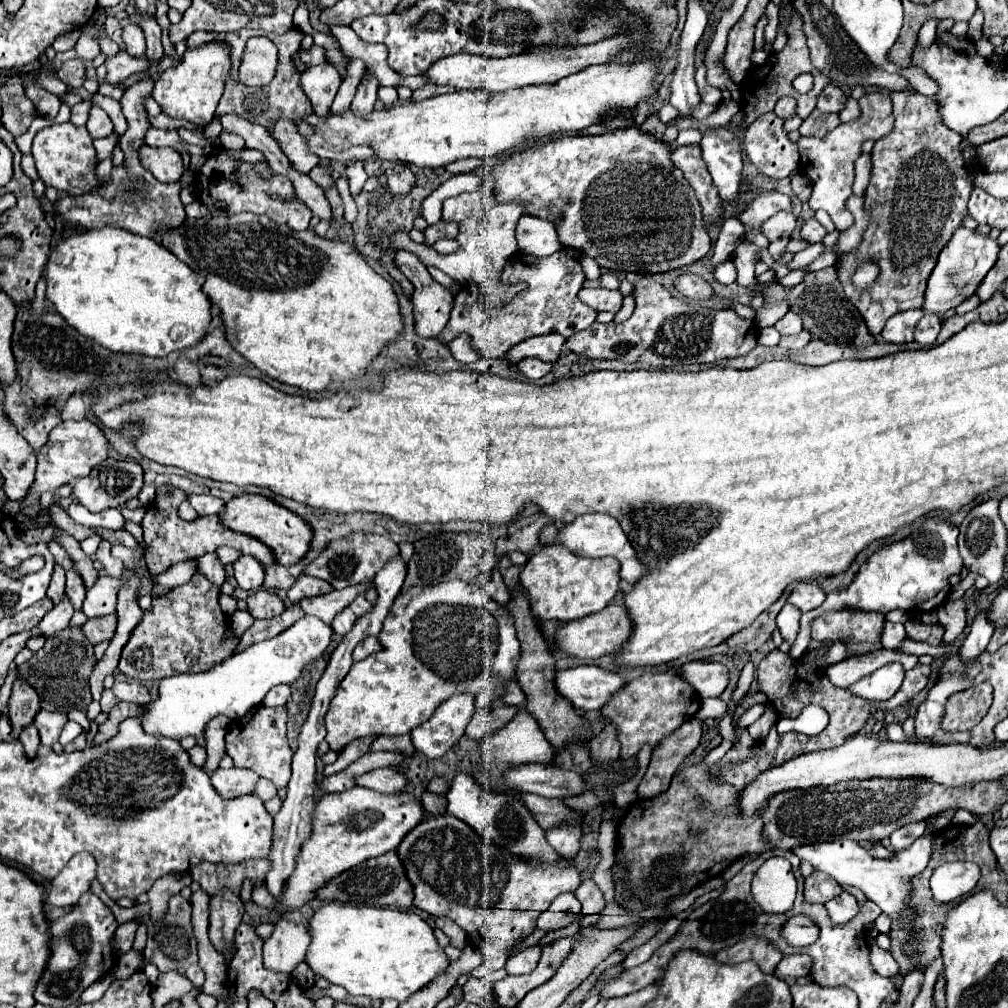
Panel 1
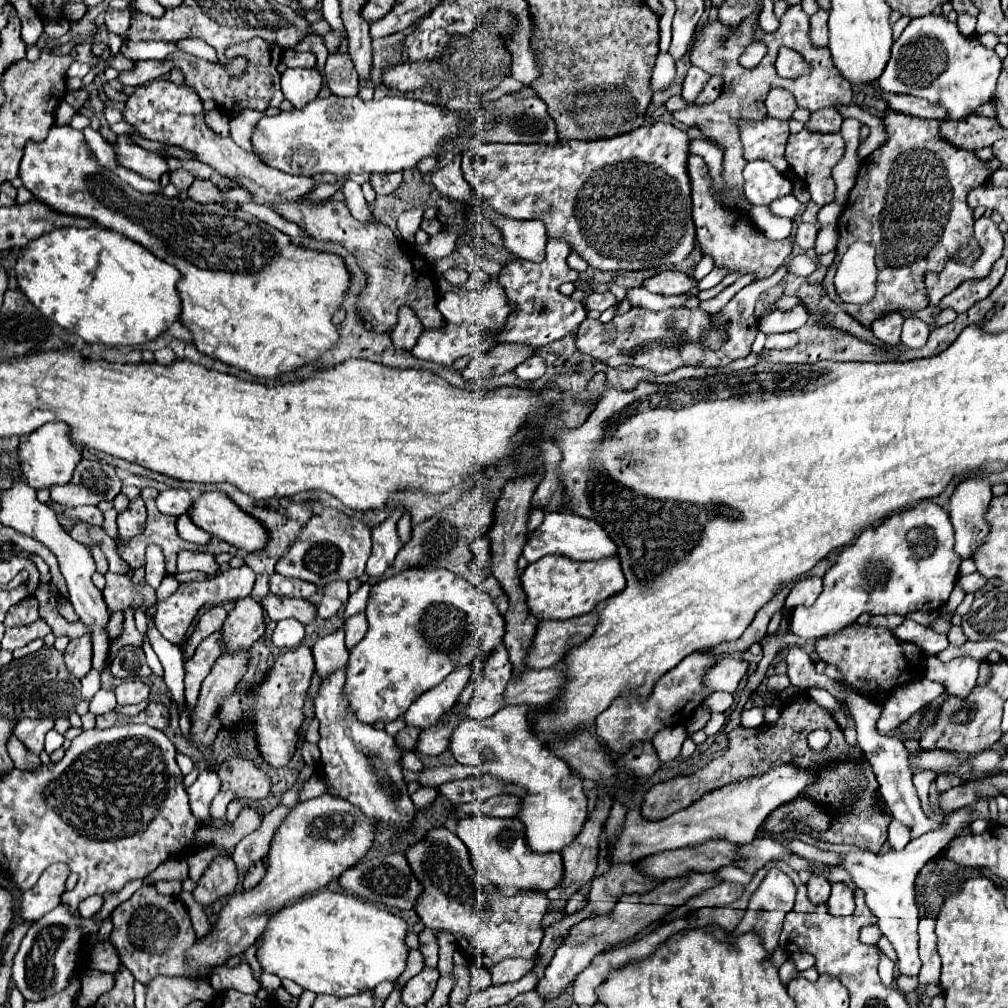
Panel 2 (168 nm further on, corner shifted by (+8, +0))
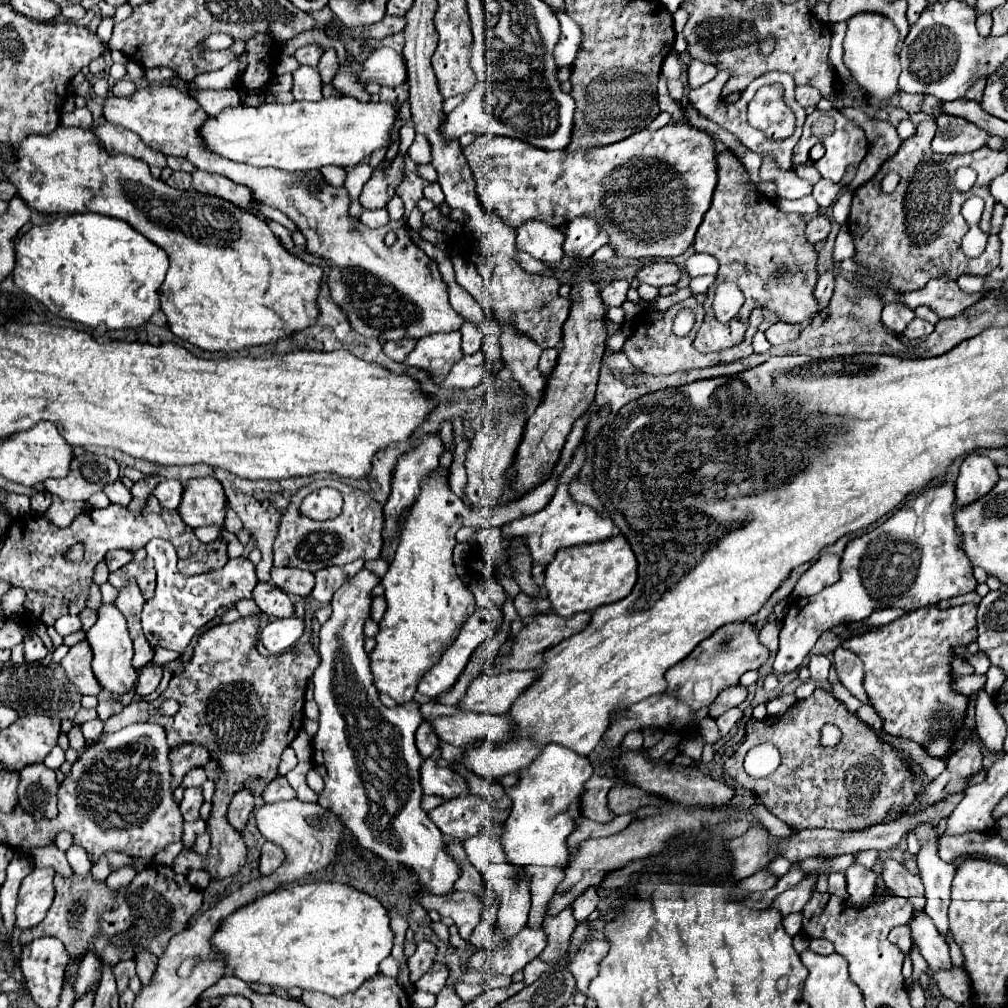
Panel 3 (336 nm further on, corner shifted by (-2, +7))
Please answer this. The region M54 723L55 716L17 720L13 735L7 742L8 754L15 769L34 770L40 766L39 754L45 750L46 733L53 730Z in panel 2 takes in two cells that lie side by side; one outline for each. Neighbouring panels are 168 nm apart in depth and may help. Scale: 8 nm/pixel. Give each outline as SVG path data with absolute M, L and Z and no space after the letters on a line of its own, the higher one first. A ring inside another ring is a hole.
M55 716L50 718L22 718L17 720L13 735L27 746L32 753L41 754L45 750L45 736L53 730Z
M14 735L8 739L7 749L15 769L34 770L41 764L39 755L32 753L32 751Z

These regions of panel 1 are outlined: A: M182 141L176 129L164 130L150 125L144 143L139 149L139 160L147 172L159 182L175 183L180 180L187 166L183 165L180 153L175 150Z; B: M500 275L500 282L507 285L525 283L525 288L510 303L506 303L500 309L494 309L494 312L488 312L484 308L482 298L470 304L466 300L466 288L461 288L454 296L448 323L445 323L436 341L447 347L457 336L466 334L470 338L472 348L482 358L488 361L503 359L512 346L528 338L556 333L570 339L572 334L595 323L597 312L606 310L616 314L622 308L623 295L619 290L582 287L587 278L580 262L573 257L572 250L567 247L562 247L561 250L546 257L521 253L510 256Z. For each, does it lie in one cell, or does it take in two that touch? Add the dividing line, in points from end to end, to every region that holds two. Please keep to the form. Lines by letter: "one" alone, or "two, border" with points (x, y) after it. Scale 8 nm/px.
A: two, border (144, 143), (159, 146), (174, 148)
B: two, border (582, 287), (578, 291), (577, 297), (597, 311)

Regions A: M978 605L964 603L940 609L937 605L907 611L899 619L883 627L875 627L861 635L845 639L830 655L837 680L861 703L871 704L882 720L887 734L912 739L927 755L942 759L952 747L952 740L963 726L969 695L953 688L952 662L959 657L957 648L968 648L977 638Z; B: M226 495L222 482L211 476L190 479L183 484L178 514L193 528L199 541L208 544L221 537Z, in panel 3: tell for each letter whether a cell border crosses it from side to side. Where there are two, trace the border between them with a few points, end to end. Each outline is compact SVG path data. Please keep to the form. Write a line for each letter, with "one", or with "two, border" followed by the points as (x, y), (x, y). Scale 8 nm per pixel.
A: two, border (840, 646), (850, 650), (861, 661), (862, 685), (870, 703)
B: two, border (193, 528), (203, 524), (216, 524), (221, 528)

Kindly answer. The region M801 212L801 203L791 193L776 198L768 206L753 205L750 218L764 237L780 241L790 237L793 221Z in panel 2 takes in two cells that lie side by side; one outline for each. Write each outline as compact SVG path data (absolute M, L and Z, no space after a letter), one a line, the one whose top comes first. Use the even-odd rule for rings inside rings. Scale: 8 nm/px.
M792 193L776 198L776 200L768 205L768 208L770 209L771 214L793 220L796 220L802 212L801 203Z
M753 205L750 218L760 233L769 240L780 241L790 237L794 220L771 214L768 206Z

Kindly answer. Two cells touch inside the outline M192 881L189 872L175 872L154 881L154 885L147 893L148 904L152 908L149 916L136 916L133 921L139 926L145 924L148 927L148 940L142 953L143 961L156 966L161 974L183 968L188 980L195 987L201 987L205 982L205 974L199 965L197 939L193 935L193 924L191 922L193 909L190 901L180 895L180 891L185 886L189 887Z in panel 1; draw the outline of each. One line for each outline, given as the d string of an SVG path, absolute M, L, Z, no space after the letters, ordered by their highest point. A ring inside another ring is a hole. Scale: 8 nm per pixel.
M175 872L163 876L148 890L148 904L150 904L149 917L159 919L164 916L167 910L168 899L171 896L180 894L185 886L189 887L193 881L189 872Z
M176 894L168 899L167 910L163 917L152 919L149 916L136 916L133 921L139 926L145 924L148 927L148 940L142 953L143 961L156 966L161 974L168 973L177 968L183 968L188 980L195 987L201 987L205 982L205 974L199 965L197 939L193 935L193 924L191 922L192 913L193 909L190 901L183 898L182 895Z

